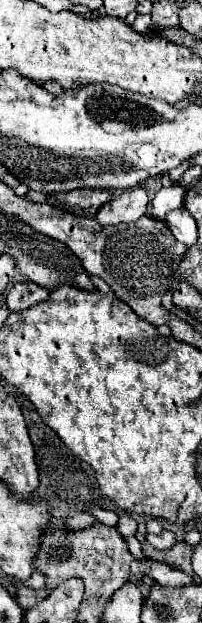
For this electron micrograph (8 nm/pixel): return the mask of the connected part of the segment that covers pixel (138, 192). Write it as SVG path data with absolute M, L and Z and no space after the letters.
M130 188L122 192L118 198L114 196L110 202L106 202L98 214L96 220L106 226L106 224L120 224L120 222L136 222L146 214L146 204L148 204L148 194L144 188Z

